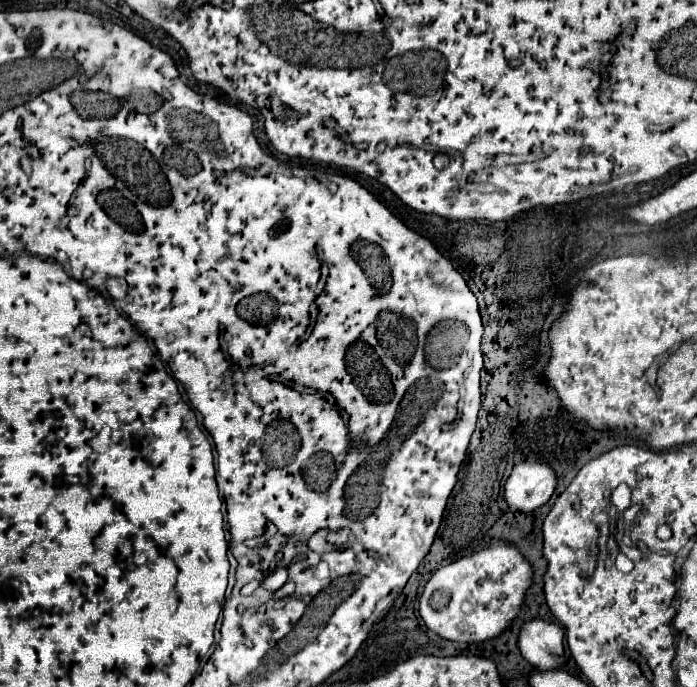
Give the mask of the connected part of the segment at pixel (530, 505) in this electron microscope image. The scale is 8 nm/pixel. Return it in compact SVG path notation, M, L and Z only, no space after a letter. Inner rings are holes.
M522 462L514 466L504 486L506 504L518 512L532 512L546 504L554 492L554 470L540 462Z

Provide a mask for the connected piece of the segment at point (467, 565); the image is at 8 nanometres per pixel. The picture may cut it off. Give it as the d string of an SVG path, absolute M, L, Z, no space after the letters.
M494 542L474 556L436 570L420 596L420 616L440 638L484 642L498 636L514 620L530 588L530 580L532 568L522 554L506 542Z

